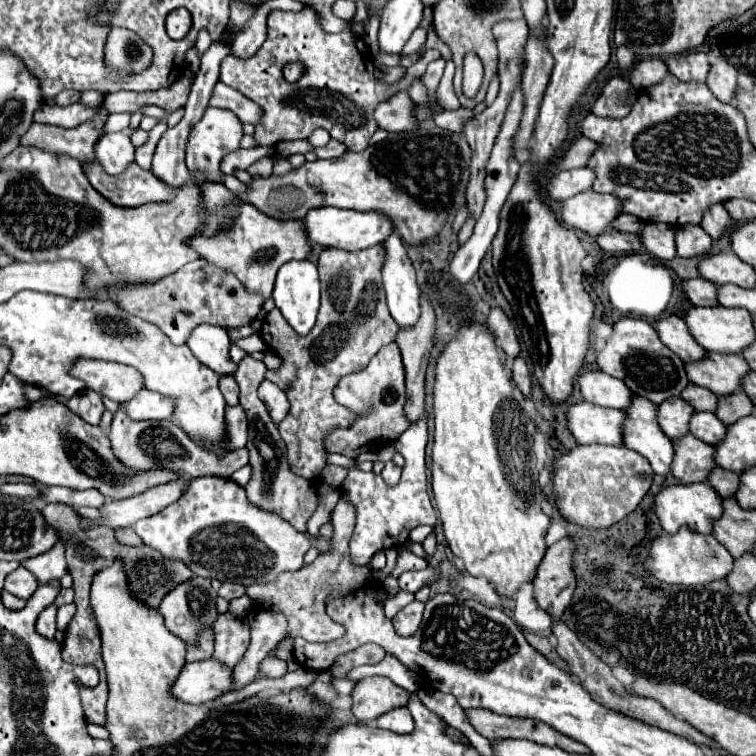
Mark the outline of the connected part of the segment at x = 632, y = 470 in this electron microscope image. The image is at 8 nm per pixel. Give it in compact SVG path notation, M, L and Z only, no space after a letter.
M577 445L553 463L553 493L561 517L587 529L607 529L627 517L645 497L651 481L649 461L627 447Z

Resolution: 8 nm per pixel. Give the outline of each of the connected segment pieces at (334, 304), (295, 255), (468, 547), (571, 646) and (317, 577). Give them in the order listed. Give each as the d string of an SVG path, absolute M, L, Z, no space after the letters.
M373 245L365 251L321 251L317 263L321 277L321 311L309 335L295 335L279 309L267 313L261 325L261 339L281 359L281 365L275 371L265 373L265 379L281 387L291 403L289 415L279 425L279 433L287 445L289 467L299 477L317 479L327 465L323 437L339 425L349 427L353 423L355 415L337 405L333 399L333 389L339 379L365 369L383 345L395 341L399 331L385 303L385 289L381 281L383 261L383 245Z
M247 203L241 205L241 213L229 231L223 231L221 235L217 233L213 237L197 235L189 241L189 245L213 265L233 271L235 277L245 285L245 289L259 291L263 293L263 297L271 297L275 275L281 265L291 259L307 259L311 253L311 243L305 237L305 223L301 219L277 221Z
M467 323L461 325L461 329L457 331L457 335L445 345L445 349L441 351L437 365L435 365L435 385L433 385L433 421L435 421L435 445L433 445L433 463L431 463L431 473L433 473L433 495L437 501L437 509L443 521L443 531L445 537L449 541L451 551L463 559L465 563L465 571L473 577L485 577L501 597L513 597L519 589L521 583L529 581L531 575L537 571L543 555L545 555L545 529L549 525L549 517L543 513L541 503L545 499L541 485L539 485L539 469L537 469L537 457L531 449L533 445L533 433L535 433L535 423L527 417L525 409L525 397L519 391L519 387L513 381L511 375L511 365L507 363L505 351L501 347L497 347L493 333L487 329L487 325L483 323Z
M553 621L553 635L557 637L557 653L559 653L559 657L567 663L569 673L573 675L573 679L575 679L577 683L581 683L581 685L595 697L595 701L599 701L599 703L605 705L607 709L613 709L613 711L617 711L617 713L621 713L621 715L633 717L633 719L637 719L637 721L645 721L647 725L657 725L659 729L665 729L665 731L669 731L669 733L673 733L673 735L687 737L687 739L691 739L695 745L707 745L707 747L711 745L711 739L709 739L707 735L703 735L701 731L697 731L695 727L691 727L689 723L685 723L683 719L677 719L673 713L665 711L663 705L657 703L655 699L637 697L637 695L633 695L633 693L627 693L625 687L623 687L623 685L615 679L615 675L611 673L609 665L605 665L601 659L597 659L597 657L577 639L577 635L575 635L567 625L563 625L563 623L559 623L559 621Z
M339 499L331 523L335 527L333 537L329 543L333 549L329 553L321 553L311 565L305 565L293 573L281 573L277 581L269 581L269 585L251 585L247 587L247 595L257 603L261 609L269 609L273 613L283 613L289 621L289 637L306 637L307 641L327 643L339 639L345 629L331 621L325 613L325 601L333 597L333 593L353 593L353 589L361 589L361 585L369 585L373 581L373 573L369 567L359 567L349 561L349 539L355 529L355 509L345 501Z

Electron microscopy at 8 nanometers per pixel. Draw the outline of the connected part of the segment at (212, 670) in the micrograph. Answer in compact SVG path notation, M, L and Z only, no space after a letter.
M205 659L205 661L187 663L183 667L181 675L177 677L175 685L171 687L171 693L173 693L173 697L177 697L183 703L207 703L231 689L233 689L233 669L225 669L225 665L221 665L221 661Z

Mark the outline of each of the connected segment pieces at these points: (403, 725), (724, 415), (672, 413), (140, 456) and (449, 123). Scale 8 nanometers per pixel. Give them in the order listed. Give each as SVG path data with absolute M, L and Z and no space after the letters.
M399 707L399 709L391 709L389 713L381 715L377 721L375 721L377 727L381 729L389 729L393 733L411 733L415 723L413 723L413 717L409 713L407 707Z
M735 389L733 393L729 393L725 397L719 397L715 415L725 425L733 425L737 419L741 419L745 415L751 415L751 411L753 411L753 403L749 401L749 397L741 389Z
M669 397L657 407L657 421L661 431L669 439L677 439L689 433L689 419L693 415L693 407L687 405L681 397Z
M119 407L113 415L111 427L109 427L109 441L113 453L119 457L119 461L135 471L149 471L149 469L173 469L177 473L185 473L187 477L201 477L201 475L213 475L213 477L231 477L239 467L249 463L249 451L237 449L225 453L223 459L213 457L207 449L201 449L199 445L193 445L189 437L185 437L185 431L175 425L173 421L133 421L127 417L127 413Z
M459 107L457 111L443 111L443 113L439 113L435 117L435 125L443 127L443 129L449 129L453 133L461 133L467 119L473 119L473 109Z

